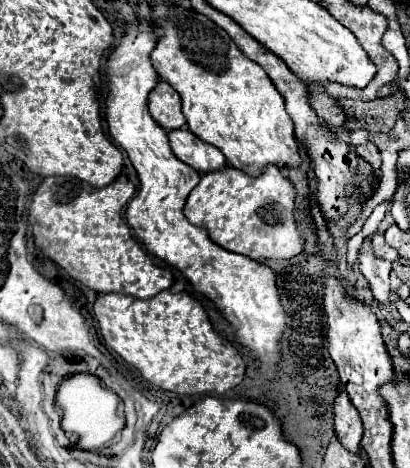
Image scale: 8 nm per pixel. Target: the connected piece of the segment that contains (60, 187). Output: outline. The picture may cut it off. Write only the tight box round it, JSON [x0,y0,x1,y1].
[28,176,172,298]

